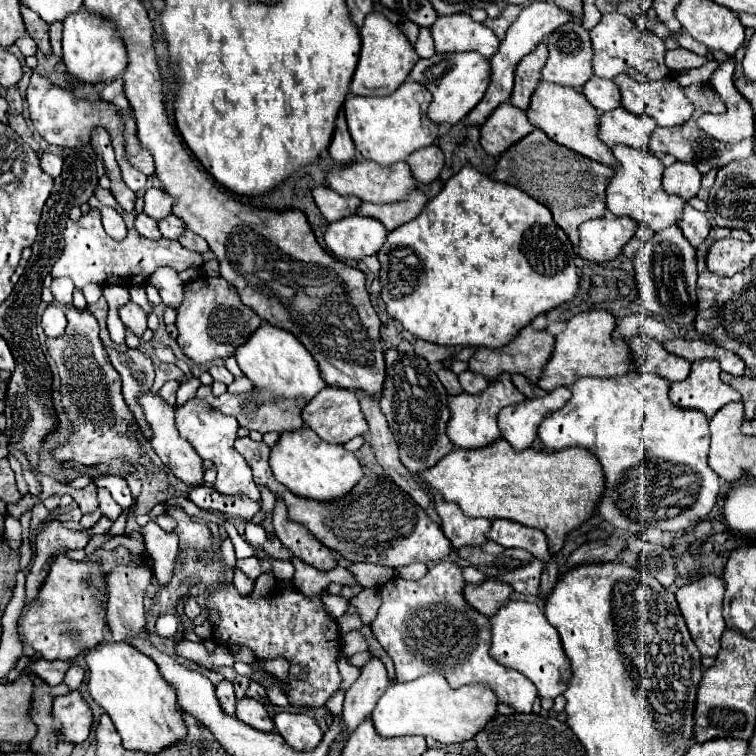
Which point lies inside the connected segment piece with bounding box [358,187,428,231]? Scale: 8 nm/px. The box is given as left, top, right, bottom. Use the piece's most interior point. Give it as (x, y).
(391, 214)

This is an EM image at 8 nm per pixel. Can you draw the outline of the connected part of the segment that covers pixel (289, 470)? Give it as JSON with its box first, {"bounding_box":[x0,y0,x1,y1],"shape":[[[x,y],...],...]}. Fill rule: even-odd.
{"bounding_box":[270,427,364,499],"shape":[[[302,427],[290,433],[282,433],[270,453],[270,467],[282,485],[292,489],[292,493],[300,497],[312,499],[336,499],[342,493],[348,493],[360,477],[364,475],[362,465],[358,463],[356,455],[346,451],[342,445],[322,441],[310,427]]]}

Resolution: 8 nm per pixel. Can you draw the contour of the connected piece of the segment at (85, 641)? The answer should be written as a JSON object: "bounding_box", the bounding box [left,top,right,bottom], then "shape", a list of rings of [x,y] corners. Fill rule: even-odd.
{"bounding_box":[18,555,108,661],"shape":[[[68,555],[56,557],[52,569],[32,605],[24,607],[24,613],[18,619],[18,635],[22,643],[34,647],[44,659],[64,659],[72,661],[84,649],[98,647],[100,641],[104,643],[108,635],[104,635],[106,627],[106,603],[108,603],[108,589],[106,589],[106,571],[94,561],[74,561]],[[72,631],[80,637],[72,639]]]}

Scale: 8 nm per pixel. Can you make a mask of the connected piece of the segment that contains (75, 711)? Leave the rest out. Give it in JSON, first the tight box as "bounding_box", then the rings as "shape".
{"bounding_box":[52,691,94,743],"shape":[[[68,691],[66,695],[54,697],[52,715],[62,723],[62,737],[76,743],[82,743],[90,735],[90,727],[94,723],[90,705],[82,699],[80,691]]]}

